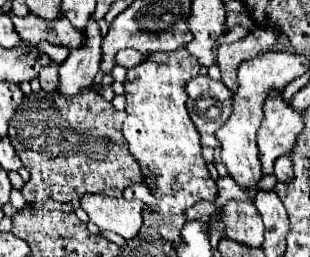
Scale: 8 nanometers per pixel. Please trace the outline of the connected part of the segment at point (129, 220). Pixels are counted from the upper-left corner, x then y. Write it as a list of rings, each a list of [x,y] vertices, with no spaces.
[[[83,196],[81,208],[87,212],[89,220],[99,230],[111,230],[121,234],[125,240],[137,236],[143,226],[143,208],[141,200],[125,200],[111,196]]]

